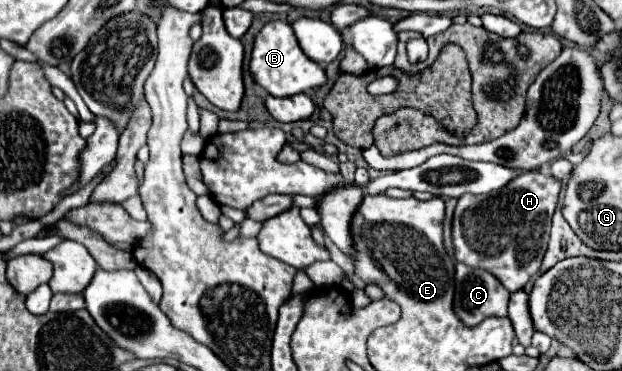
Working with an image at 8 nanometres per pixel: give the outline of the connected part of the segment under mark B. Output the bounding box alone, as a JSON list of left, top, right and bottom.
[250,20,326,98]

